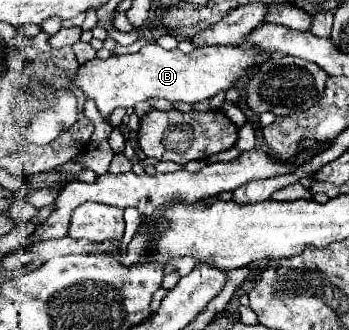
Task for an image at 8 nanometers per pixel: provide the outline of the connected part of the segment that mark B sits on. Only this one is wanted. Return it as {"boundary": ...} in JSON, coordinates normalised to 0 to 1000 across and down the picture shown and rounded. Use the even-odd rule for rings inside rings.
{"boundary":[[[453,130],[407,142],[384,167],[321,167],[315,179],[264,179],[223,203],[201,252],[229,270],[246,300],[264,300],[281,336],[309,355],[332,324],[384,324],[390,312],[430,300],[481,300],[556,312],[590,294],[613,294],[625,276],[648,276],[699,233],[699,215],[722,197],[756,185],[756,167],[739,155],[699,155],[688,142],[636,142],[636,136],[585,136],[567,142],[550,167],[516,161],[516,148],[476,155]]]}

